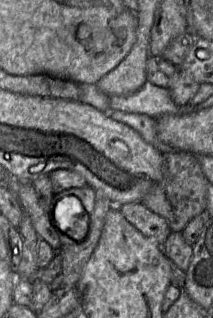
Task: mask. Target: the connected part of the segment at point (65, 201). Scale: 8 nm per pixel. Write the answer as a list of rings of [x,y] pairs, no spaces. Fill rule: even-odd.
[[[70,195],[56,201],[51,205],[50,214],[51,222],[57,232],[61,231],[76,242],[86,239],[89,232],[90,215],[78,197]]]

